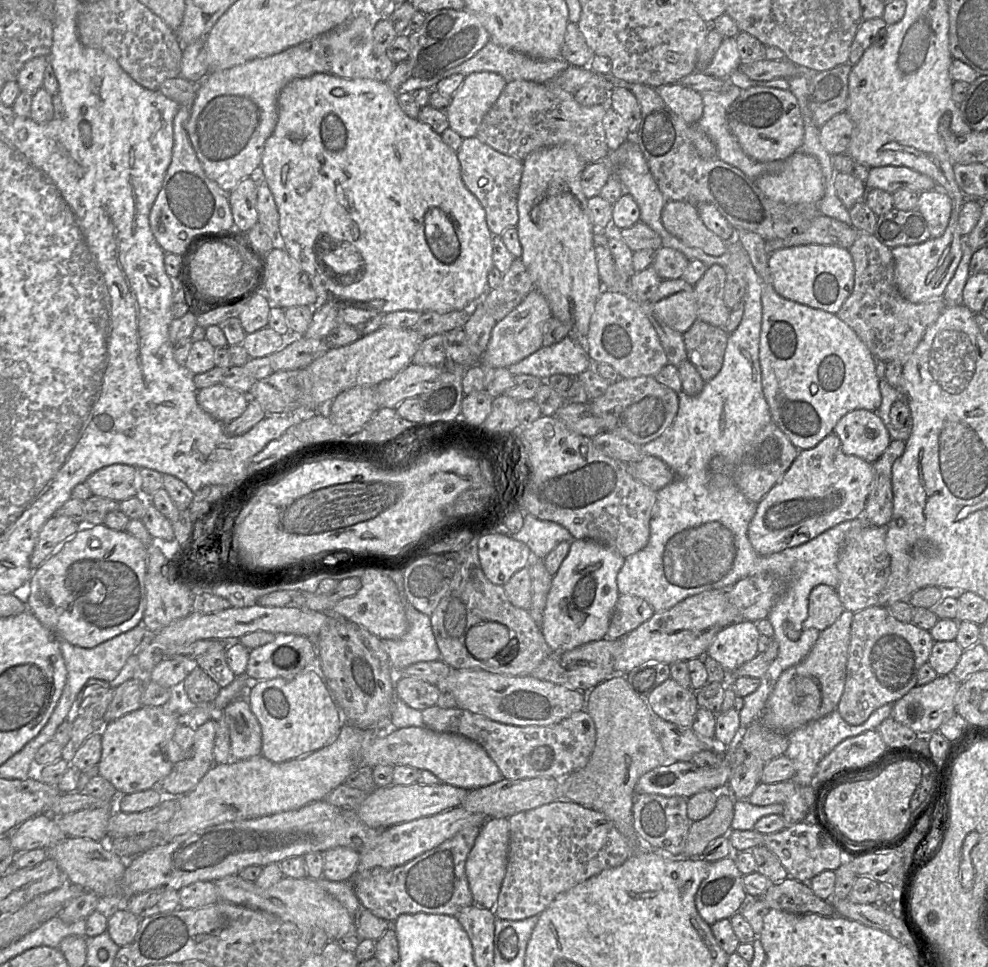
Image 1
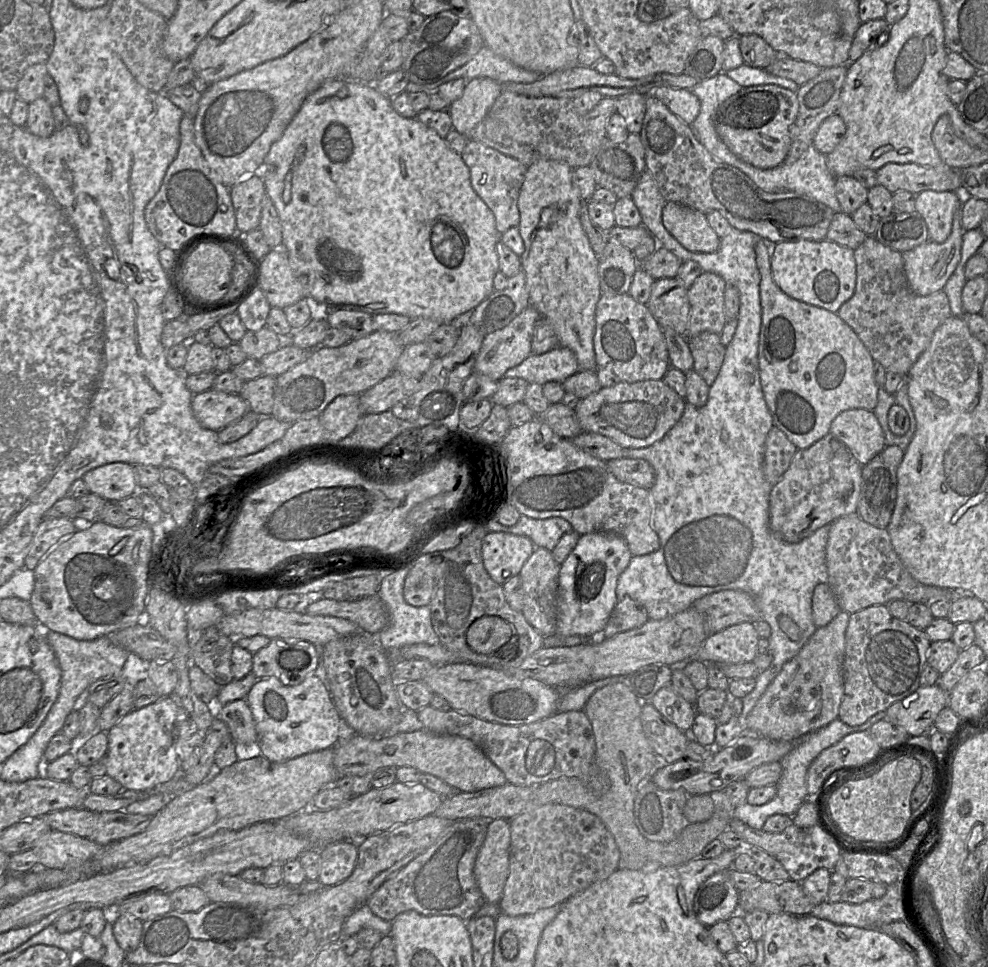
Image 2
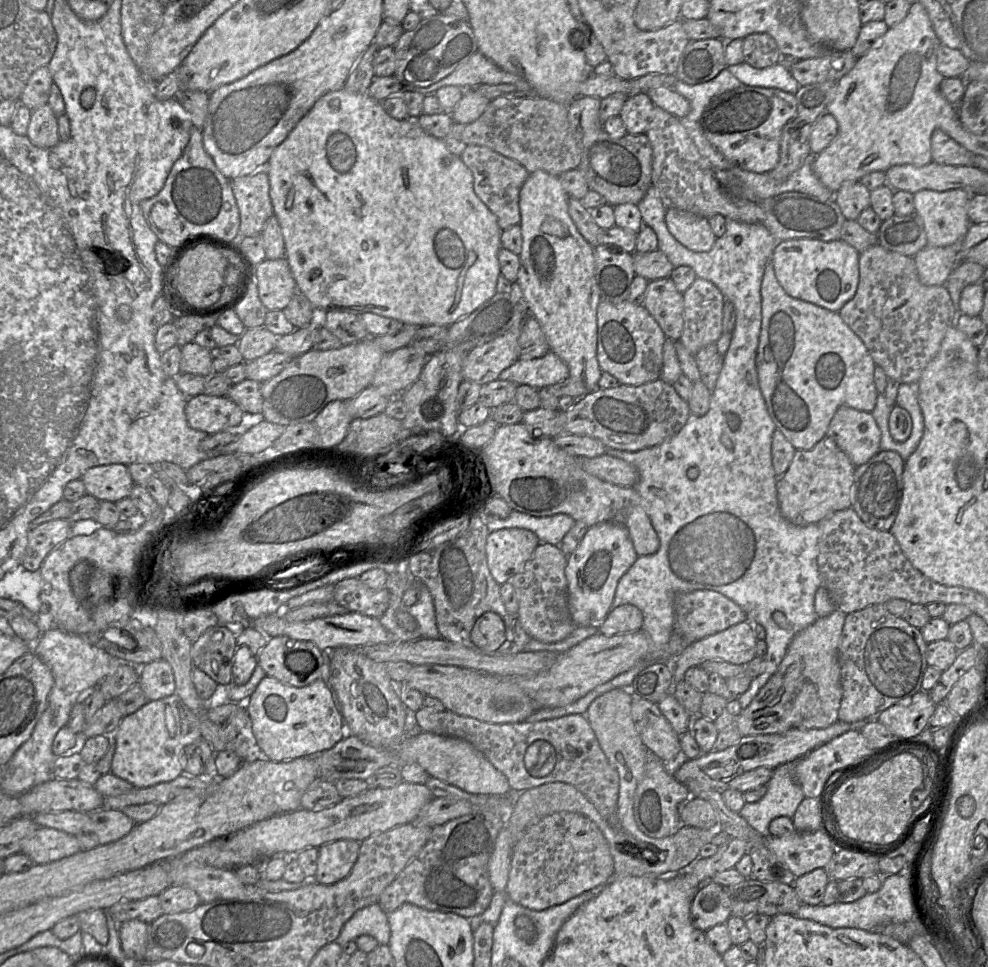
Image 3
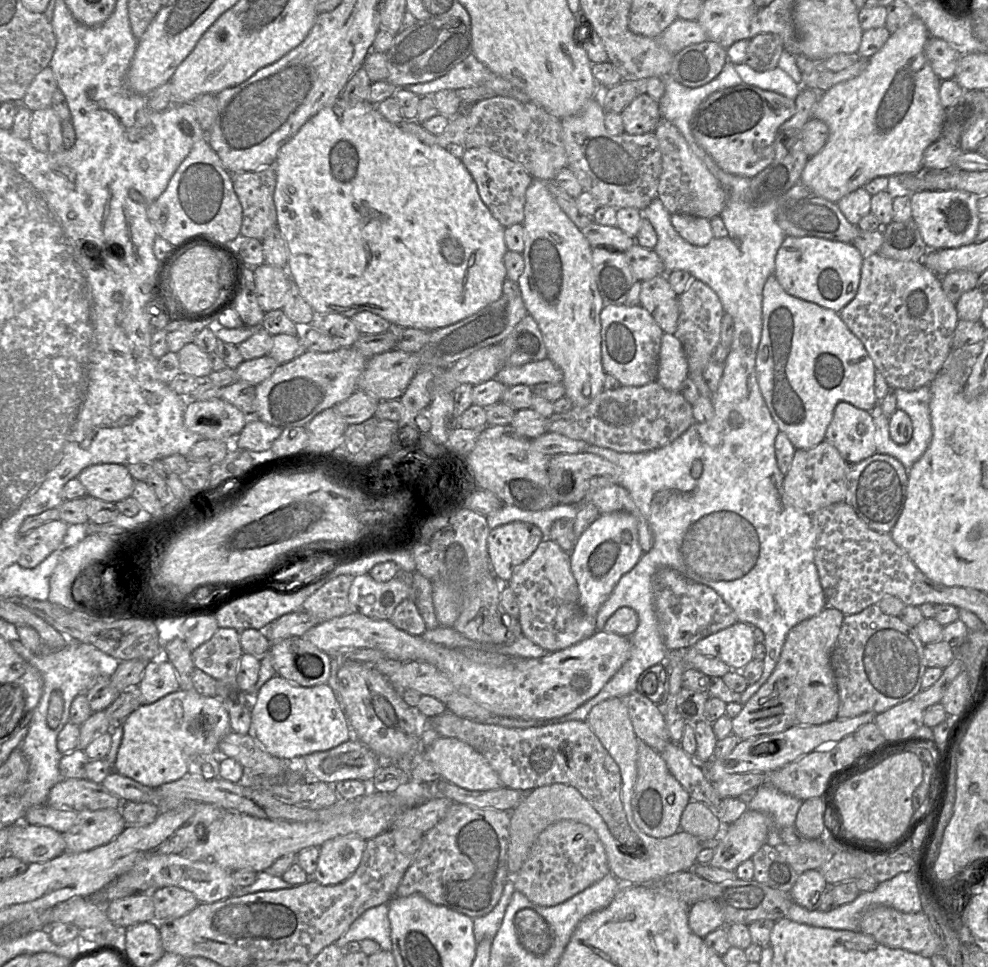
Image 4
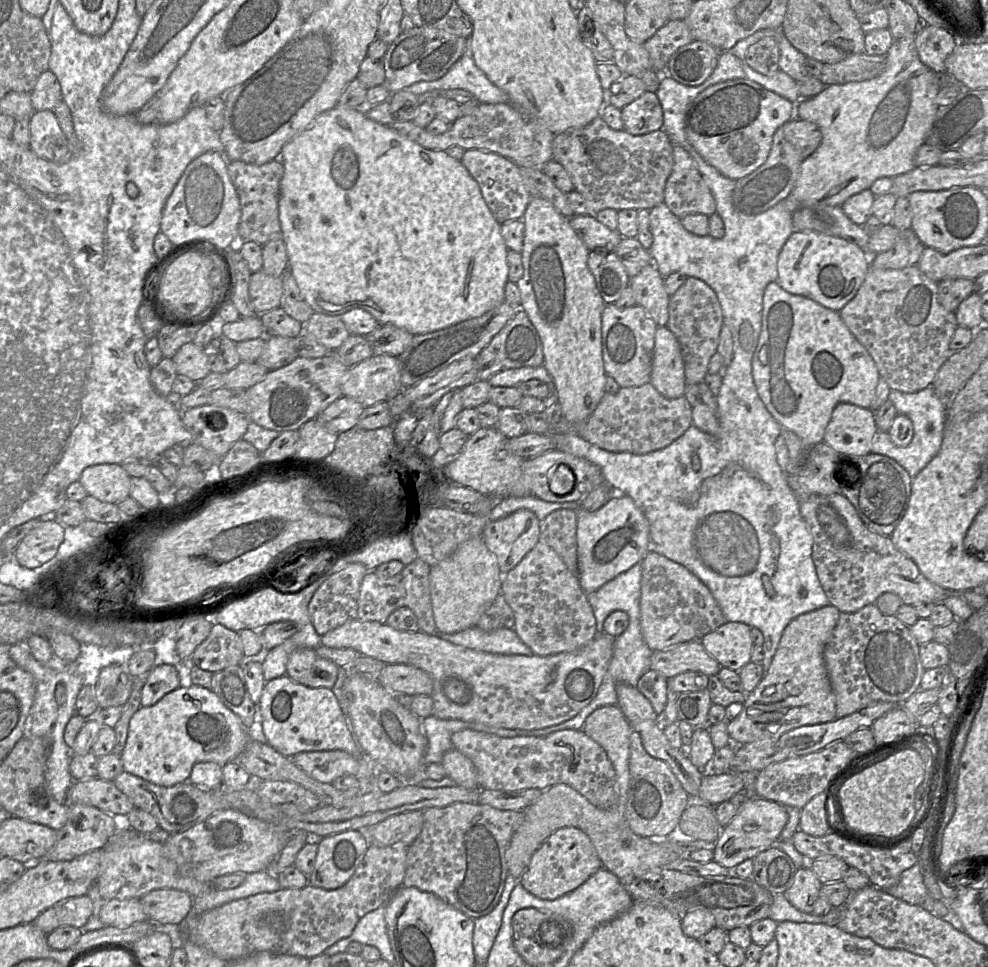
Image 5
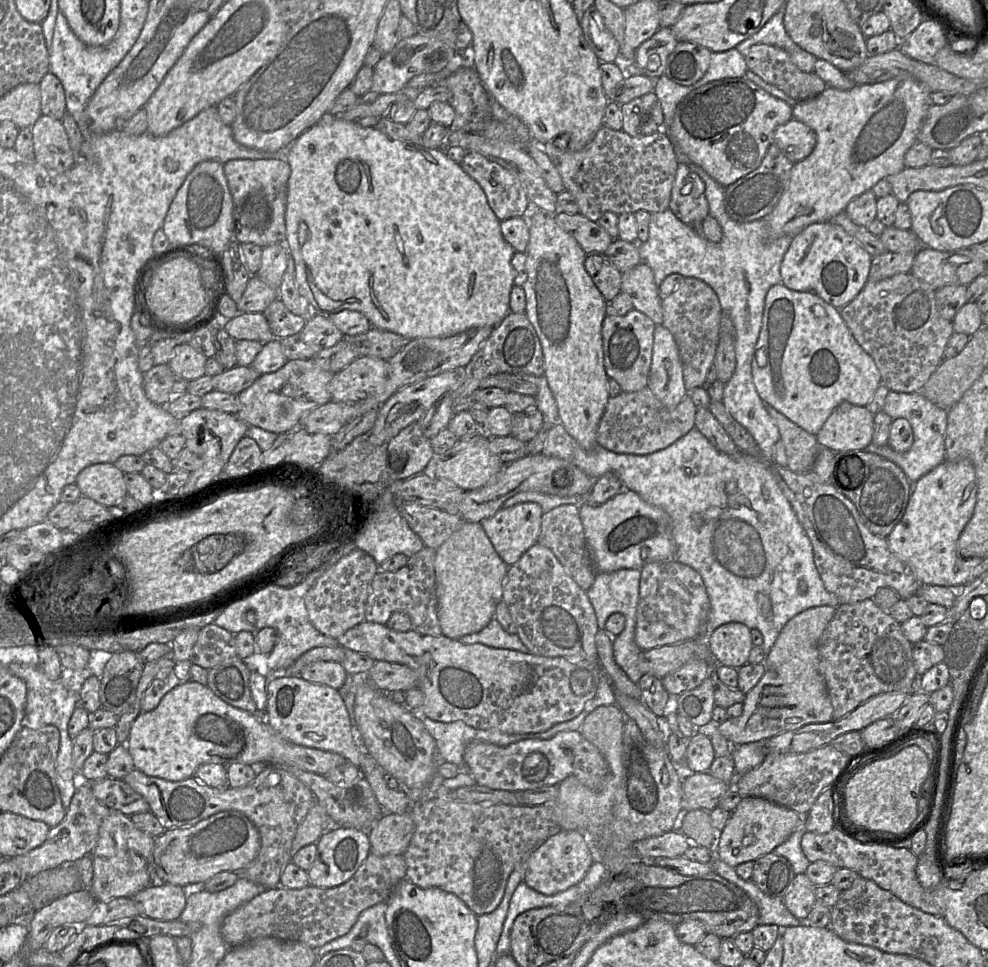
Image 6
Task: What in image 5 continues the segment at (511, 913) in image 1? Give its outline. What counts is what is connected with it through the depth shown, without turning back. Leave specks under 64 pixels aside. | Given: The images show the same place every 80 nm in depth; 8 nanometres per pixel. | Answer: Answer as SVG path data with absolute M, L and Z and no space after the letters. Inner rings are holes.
M565 827L552 833L532 855L519 883L532 895L555 900L582 885L602 868L602 863L590 838L580 829Z

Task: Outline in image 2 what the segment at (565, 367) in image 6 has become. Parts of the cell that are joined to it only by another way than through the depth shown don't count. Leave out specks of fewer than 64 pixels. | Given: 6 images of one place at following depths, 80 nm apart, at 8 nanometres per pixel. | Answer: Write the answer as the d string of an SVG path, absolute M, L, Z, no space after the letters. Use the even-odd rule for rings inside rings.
M551 159L537 160L527 167L518 198L519 232L525 246L524 253L520 256L521 270L526 276L529 304L552 325L558 336L559 346L574 352L580 371L597 371L593 339L596 306L601 297L599 260L580 221L580 212L586 202L573 184L572 171L573 168L567 163Z

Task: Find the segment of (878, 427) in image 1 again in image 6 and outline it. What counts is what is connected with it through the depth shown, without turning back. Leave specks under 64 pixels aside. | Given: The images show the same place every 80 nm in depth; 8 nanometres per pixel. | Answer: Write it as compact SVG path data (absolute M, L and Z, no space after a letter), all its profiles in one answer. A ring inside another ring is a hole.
M840 403L816 434L822 448L834 452L864 450L871 442L874 414L867 406Z

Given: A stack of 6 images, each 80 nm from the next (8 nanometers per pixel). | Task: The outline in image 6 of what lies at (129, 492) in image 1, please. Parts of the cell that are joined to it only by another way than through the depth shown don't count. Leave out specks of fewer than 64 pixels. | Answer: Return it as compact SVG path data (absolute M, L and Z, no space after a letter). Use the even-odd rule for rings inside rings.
M112 463L85 467L76 477L82 496L105 506L116 506L127 494L124 473Z

